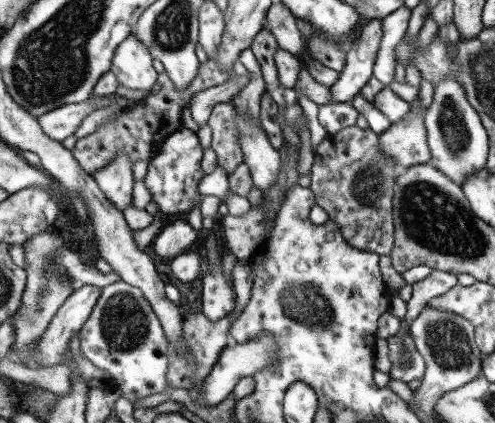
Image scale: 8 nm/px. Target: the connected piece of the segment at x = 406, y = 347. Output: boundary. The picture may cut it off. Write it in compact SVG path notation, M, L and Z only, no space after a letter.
M405 334L398 340L392 336L386 338L388 359L391 362L388 374L391 379L408 383L421 378L425 370L422 356L415 350L413 338Z

